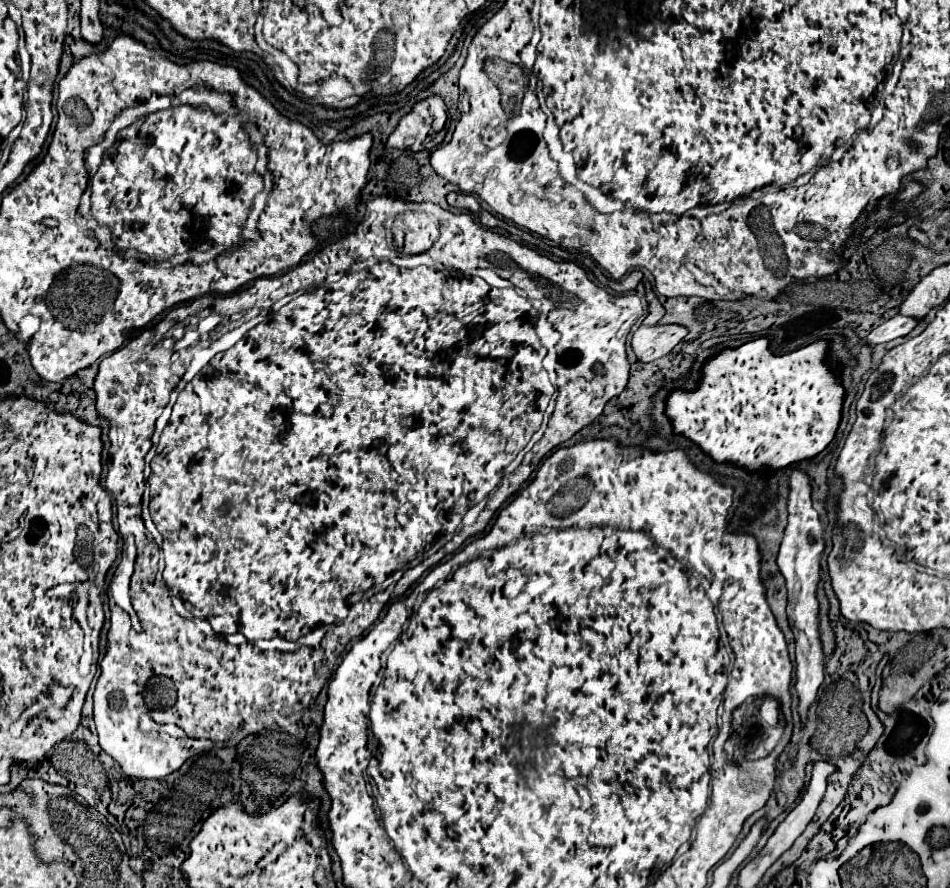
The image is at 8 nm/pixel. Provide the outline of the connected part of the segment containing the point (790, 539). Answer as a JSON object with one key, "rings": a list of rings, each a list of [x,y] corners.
{"rings":[[[793,472],[791,476],[791,494],[789,494],[789,524],[785,528],[785,538],[777,556],[777,564],[781,574],[787,580],[789,590],[789,606],[787,616],[793,626],[795,642],[797,642],[797,670],[795,670],[795,690],[799,696],[799,718],[805,724],[809,708],[817,702],[819,688],[825,678],[823,652],[819,644],[817,630],[817,612],[819,602],[815,598],[817,582],[819,582],[819,556],[823,552],[823,526],[819,522],[819,514],[811,506],[811,486],[809,478],[803,472]]]}

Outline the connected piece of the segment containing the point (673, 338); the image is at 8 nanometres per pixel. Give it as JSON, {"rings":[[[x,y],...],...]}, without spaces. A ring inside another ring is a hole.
{"rings":[[[657,324],[657,326],[639,326],[631,338],[631,348],[641,362],[653,362],[669,354],[683,338],[687,328],[681,324]]]}

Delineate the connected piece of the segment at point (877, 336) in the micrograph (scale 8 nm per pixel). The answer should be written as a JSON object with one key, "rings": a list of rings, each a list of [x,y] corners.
{"rings":[[[893,316],[889,318],[887,322],[883,322],[881,326],[873,328],[867,336],[867,342],[871,346],[877,346],[877,344],[883,344],[883,342],[889,342],[893,338],[899,338],[899,336],[907,336],[915,326],[919,324],[919,318],[911,318],[911,316]]]}

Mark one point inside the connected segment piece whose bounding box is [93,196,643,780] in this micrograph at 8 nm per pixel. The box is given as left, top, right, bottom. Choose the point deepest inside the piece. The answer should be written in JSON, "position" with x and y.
{"position":[311,444]}

